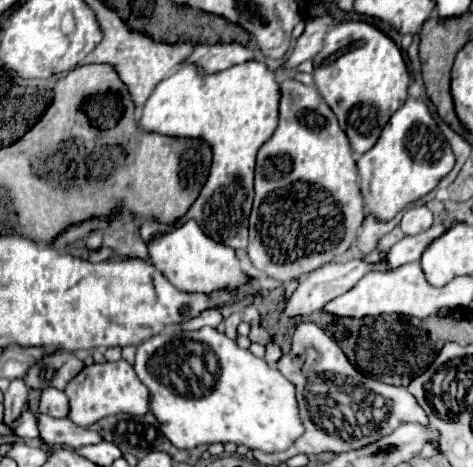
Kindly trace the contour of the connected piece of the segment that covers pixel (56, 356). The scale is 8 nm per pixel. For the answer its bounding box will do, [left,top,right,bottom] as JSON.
[25,348,83,390]

